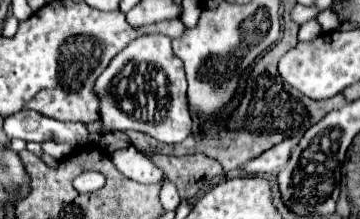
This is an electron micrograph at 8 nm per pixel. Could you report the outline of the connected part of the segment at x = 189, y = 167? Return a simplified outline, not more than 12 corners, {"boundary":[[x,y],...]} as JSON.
{"boundary":[[206,155],[150,157],[178,185],[182,199],[196,195],[200,179],[222,175]]}

